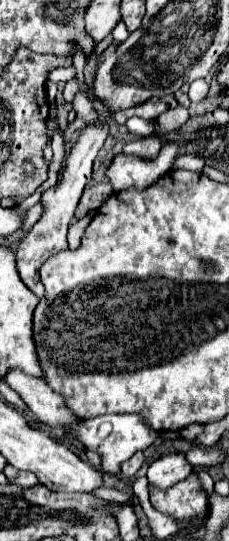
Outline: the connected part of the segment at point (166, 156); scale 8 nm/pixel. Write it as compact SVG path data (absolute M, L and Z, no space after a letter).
M163 145L161 153L153 161L145 161L139 157L131 157L125 153L115 155L111 167L107 169L107 177L115 191L123 189L137 189L143 191L151 187L157 179L161 179L165 173L169 173L175 157L177 157L177 145Z

